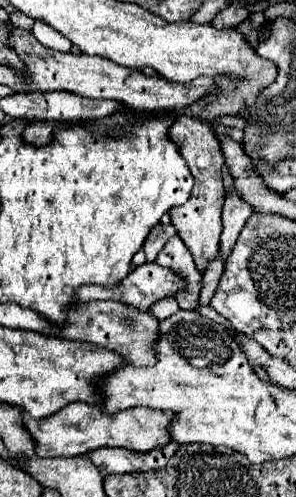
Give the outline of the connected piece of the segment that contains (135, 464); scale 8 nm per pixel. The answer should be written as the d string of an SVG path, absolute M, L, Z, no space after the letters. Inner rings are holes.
M168 442L168 446L152 450L152 454L132 454L130 450L102 448L92 450L88 456L102 474L122 474L122 472L160 470L168 464L168 460L176 454L178 448L180 448L178 442Z

